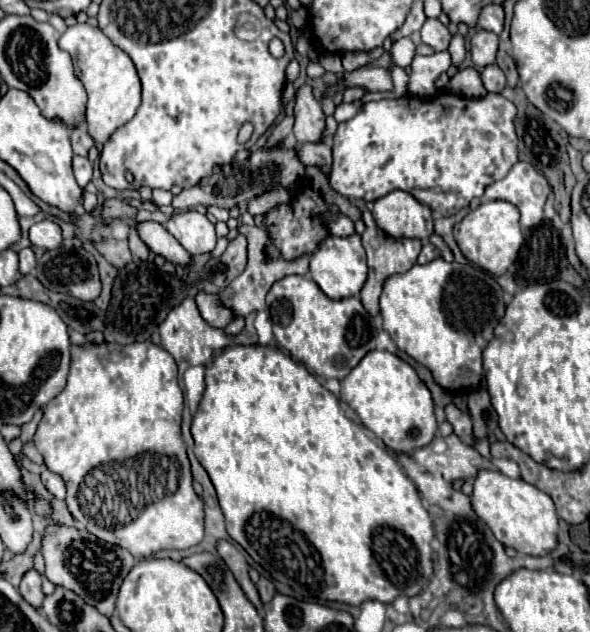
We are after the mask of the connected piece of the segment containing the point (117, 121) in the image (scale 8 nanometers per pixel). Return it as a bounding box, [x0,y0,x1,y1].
[58,24,140,144]

